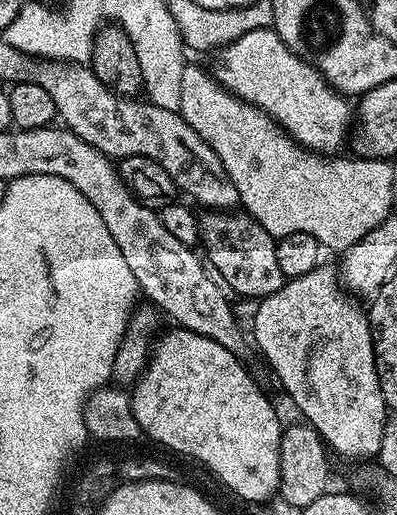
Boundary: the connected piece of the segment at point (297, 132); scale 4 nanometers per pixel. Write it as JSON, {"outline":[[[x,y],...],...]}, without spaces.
{"outline":[[[272,28],[255,29],[237,37],[226,47],[221,47],[214,52],[215,67],[213,74],[215,80],[229,93],[233,93],[238,99],[259,107],[270,119],[274,119],[295,142],[316,153],[335,153],[339,146],[344,146],[349,135],[349,128],[353,123],[353,107],[346,98],[340,95],[334,87],[328,83],[327,78],[313,65],[309,65],[301,57],[297,57],[281,41],[281,37]]]}

